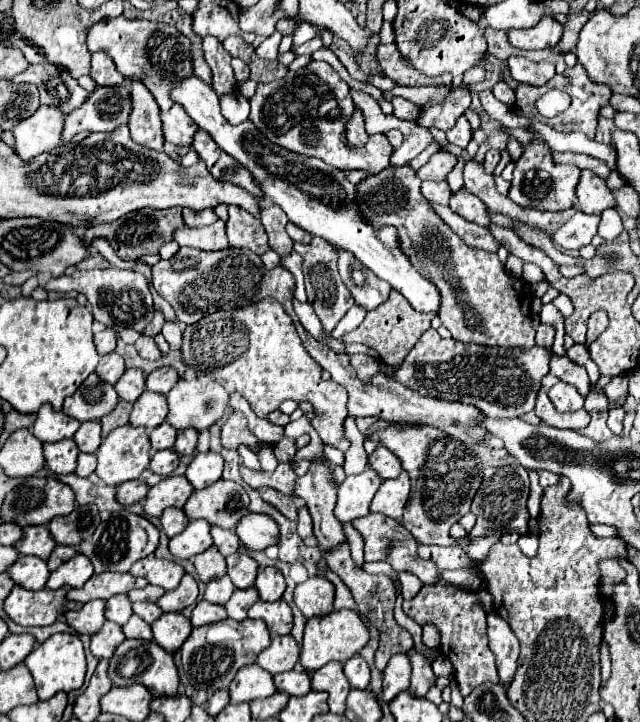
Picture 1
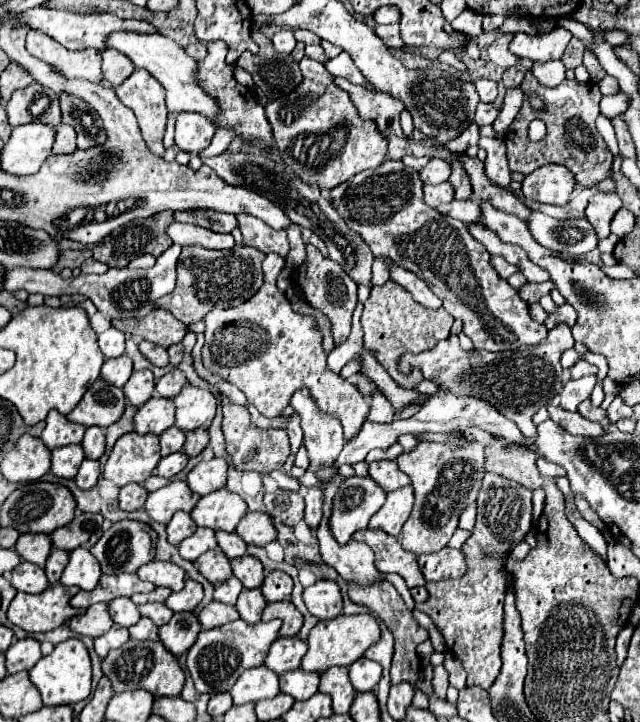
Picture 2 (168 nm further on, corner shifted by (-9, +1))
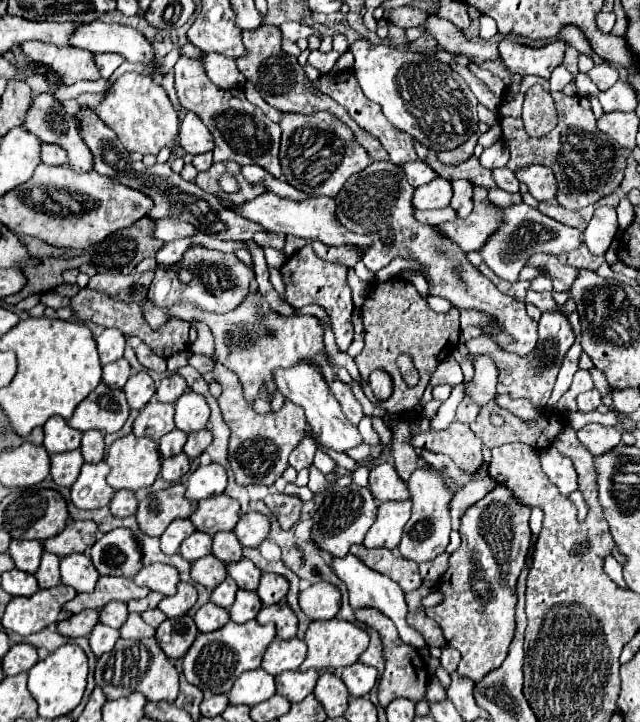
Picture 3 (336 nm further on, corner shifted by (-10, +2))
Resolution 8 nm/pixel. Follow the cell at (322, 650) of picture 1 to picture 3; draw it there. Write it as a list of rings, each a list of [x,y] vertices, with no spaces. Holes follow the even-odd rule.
[[[331,618],[331,620],[315,620],[307,634],[305,634],[305,644],[309,648],[305,662],[299,666],[303,672],[309,668],[315,670],[337,670],[351,666],[359,660],[359,656],[367,650],[369,646],[369,634],[363,628],[357,628],[353,622]]]

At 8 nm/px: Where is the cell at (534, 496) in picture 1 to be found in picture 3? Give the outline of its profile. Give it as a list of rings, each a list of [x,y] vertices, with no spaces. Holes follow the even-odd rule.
[[[553,446],[543,448],[543,452],[539,452],[539,458],[541,458],[543,472],[559,488],[561,494],[567,496],[569,492],[577,490],[577,474],[569,458],[561,456]]]

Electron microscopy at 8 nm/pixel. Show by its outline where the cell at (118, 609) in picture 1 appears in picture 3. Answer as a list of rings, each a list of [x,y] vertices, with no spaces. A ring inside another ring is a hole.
[[[115,600],[107,606],[103,606],[101,614],[99,614],[99,622],[101,624],[107,624],[111,628],[121,628],[123,626],[123,620],[127,620],[129,612],[127,612],[127,604]]]

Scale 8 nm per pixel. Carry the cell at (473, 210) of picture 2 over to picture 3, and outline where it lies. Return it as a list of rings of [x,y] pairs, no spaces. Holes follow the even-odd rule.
[[[447,206],[447,208],[437,208],[437,210],[415,210],[415,218],[419,222],[435,226],[435,224],[443,224],[447,220],[455,220],[457,216],[455,216],[455,210],[451,206]]]

